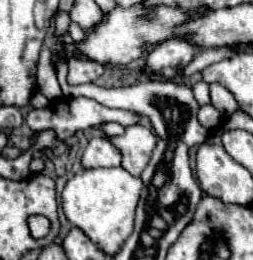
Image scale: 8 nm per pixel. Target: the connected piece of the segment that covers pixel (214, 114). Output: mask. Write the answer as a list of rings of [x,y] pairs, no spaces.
[[[204,105],[204,107],[200,109],[200,113],[198,113],[198,119],[200,119],[200,123],[202,123],[206,129],[214,129],[214,127],[220,123],[222,115],[220,115],[220,111],[218,111],[216,107]]]

